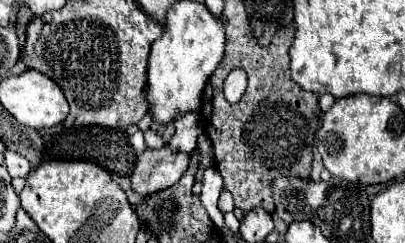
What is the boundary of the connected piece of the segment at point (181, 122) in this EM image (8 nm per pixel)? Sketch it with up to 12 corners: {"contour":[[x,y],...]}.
{"contour":[[192,113],[176,119],[172,151],[192,153],[202,127]]}

